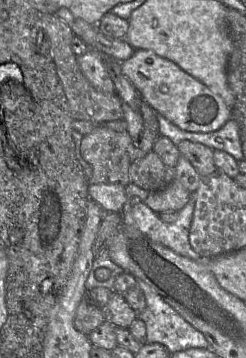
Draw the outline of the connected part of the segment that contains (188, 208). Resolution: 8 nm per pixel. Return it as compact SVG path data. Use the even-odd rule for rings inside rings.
M134 183L125 187L126 202L121 210L121 222L126 228L133 228L144 234L149 239L160 243L173 250L177 254L191 260L200 260L200 256L193 250L189 242L189 230L192 222L193 211L195 207L195 194L192 193L188 203L177 213L177 218L172 223L165 223L160 219L158 213L154 212L145 204L149 192L142 189Z

